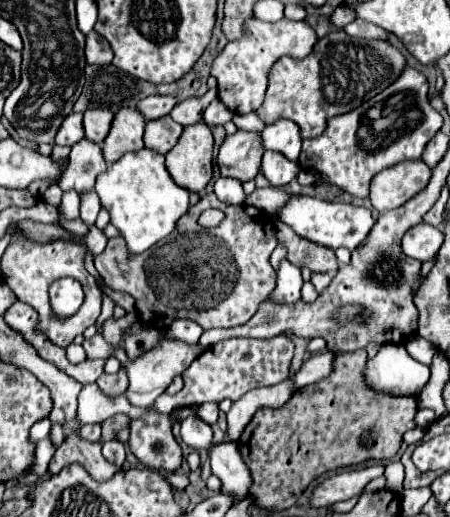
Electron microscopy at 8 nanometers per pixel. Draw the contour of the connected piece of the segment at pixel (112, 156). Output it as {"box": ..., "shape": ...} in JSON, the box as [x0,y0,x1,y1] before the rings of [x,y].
{"box":[102,109,144,163],"shape":[[[120,109],[114,117],[114,125],[102,145],[102,153],[106,163],[118,161],[122,155],[130,151],[140,151],[144,147],[142,135],[144,135],[144,117],[138,113],[138,109]]]}

